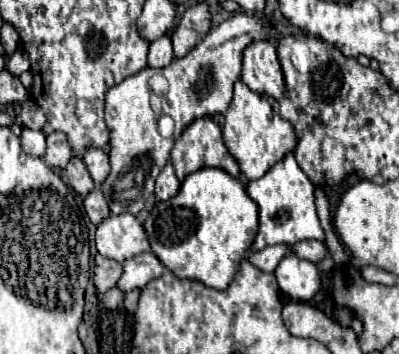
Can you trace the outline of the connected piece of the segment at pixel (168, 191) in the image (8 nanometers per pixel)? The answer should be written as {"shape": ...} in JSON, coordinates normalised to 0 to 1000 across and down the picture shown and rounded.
{"shape":[[[419,455],[419,466],[409,472],[409,483],[398,489],[393,517],[388,517],[388,556],[393,556],[398,568],[419,568],[419,562],[429,562],[429,556],[444,551],[449,523],[454,523],[454,517],[449,517],[449,506],[439,500],[434,466],[429,466],[429,455]]]}

